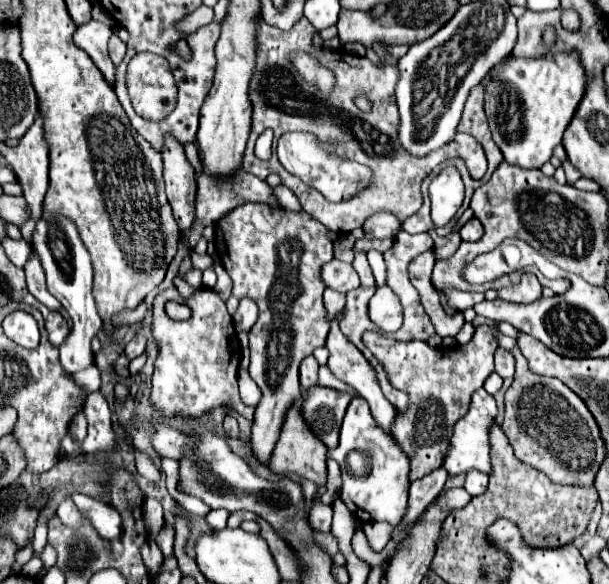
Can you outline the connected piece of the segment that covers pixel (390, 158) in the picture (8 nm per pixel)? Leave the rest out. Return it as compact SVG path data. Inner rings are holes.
M256 17L256 65L254 75L250 81L250 101L254 107L252 115L252 129L247 141L242 167L244 171L266 179L270 173L278 173L282 185L290 187L294 195L298 197L302 209L316 217L322 225L326 225L334 233L350 233L358 227L362 227L364 219L372 213L386 209L394 213L400 221L414 215L422 205L420 195L420 183L422 179L442 161L450 157L462 157L468 165L468 171L474 179L482 179L486 173L486 155L482 151L482 145L468 133L458 133L458 137L448 143L446 147L430 153L424 159L416 159L404 149L400 149L398 141L398 107L394 97L394 87L398 83L398 57L390 55L382 45L376 45L376 53L380 57L380 65L372 63L366 57L356 57L346 51L340 51L340 59L336 57L336 67L326 67L334 73L336 85L330 93L322 93L316 85L308 83L300 77L298 69L292 65L290 55L296 51L310 51L314 37L314 27L308 23L306 17L300 17L290 31L280 31L278 27L272 27L264 23L262 17ZM358 91L364 91L372 101L372 111L362 113L354 105L354 95ZM266 129L274 129L272 156L270 161L260 161L254 155L254 141L258 135ZM286 131L310 131L318 135L318 139L336 155L342 155L346 159L358 161L362 165L368 165L372 169L372 183L370 187L362 189L356 197L342 203L330 203L324 199L316 189L306 187L300 179L290 175L282 163L278 161L276 147L278 139Z

